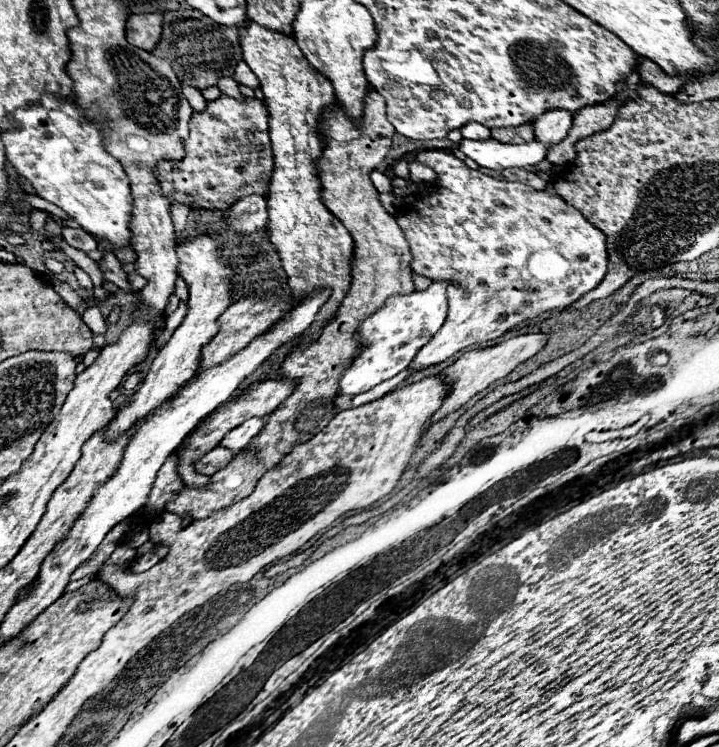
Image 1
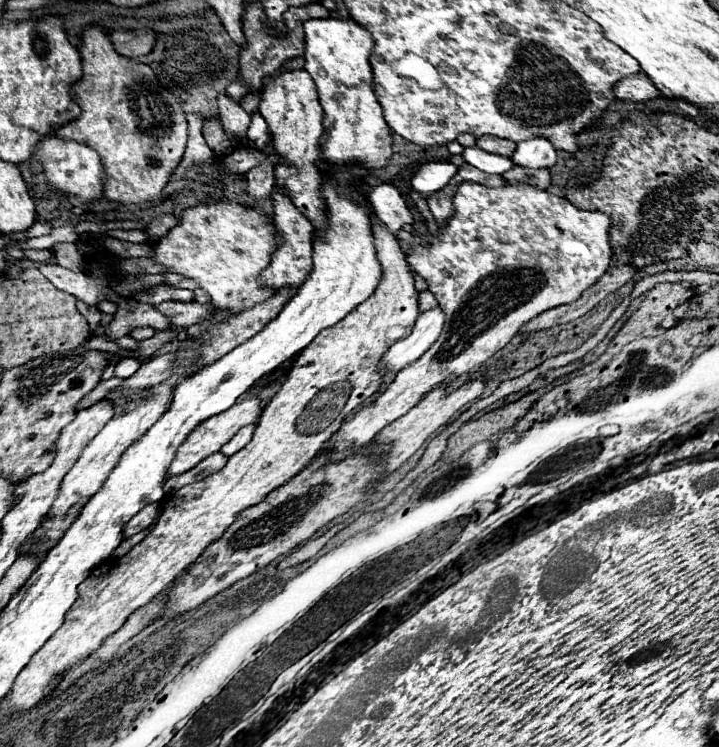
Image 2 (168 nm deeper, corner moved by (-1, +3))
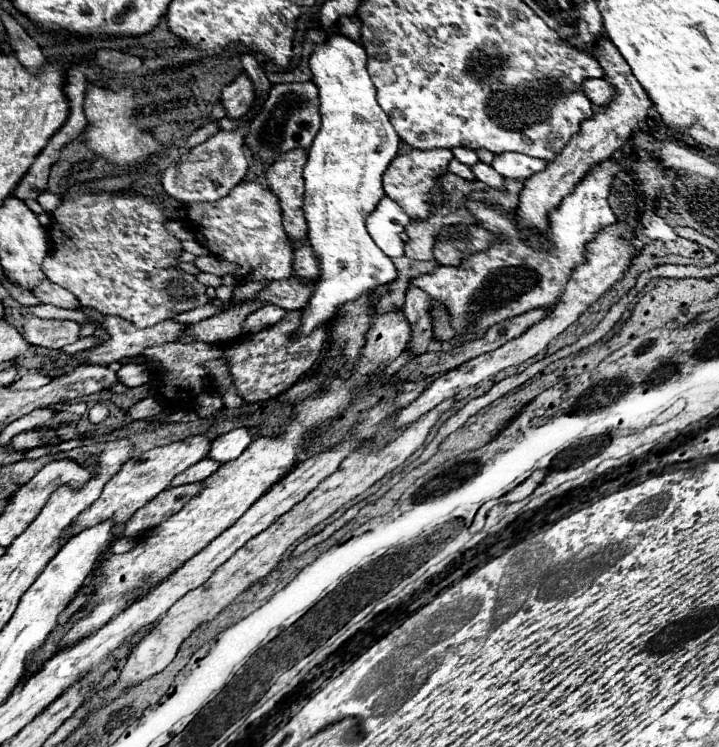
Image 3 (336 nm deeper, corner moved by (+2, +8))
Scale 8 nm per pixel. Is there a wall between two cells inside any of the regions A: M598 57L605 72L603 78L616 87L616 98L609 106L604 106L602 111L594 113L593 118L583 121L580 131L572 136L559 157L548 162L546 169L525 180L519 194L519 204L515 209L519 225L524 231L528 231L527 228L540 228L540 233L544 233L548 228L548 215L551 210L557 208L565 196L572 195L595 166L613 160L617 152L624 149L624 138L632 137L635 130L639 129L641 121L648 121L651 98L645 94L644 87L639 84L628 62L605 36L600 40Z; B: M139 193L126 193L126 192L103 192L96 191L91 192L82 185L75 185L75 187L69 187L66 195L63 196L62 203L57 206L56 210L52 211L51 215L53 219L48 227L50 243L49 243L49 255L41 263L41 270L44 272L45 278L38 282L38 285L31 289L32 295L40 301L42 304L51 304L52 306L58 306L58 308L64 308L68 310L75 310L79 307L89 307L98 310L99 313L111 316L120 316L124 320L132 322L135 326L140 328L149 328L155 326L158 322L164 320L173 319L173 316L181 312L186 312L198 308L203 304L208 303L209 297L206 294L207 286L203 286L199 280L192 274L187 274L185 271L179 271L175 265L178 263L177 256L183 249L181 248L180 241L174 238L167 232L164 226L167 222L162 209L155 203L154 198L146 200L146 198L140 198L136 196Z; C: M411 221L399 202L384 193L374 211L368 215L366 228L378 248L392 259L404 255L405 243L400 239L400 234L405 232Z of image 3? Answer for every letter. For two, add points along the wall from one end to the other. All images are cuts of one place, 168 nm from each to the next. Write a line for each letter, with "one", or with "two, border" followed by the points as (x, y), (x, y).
A: one
B: two, border (45, 277), (67, 289), (76, 298), (79, 306)
C: one

